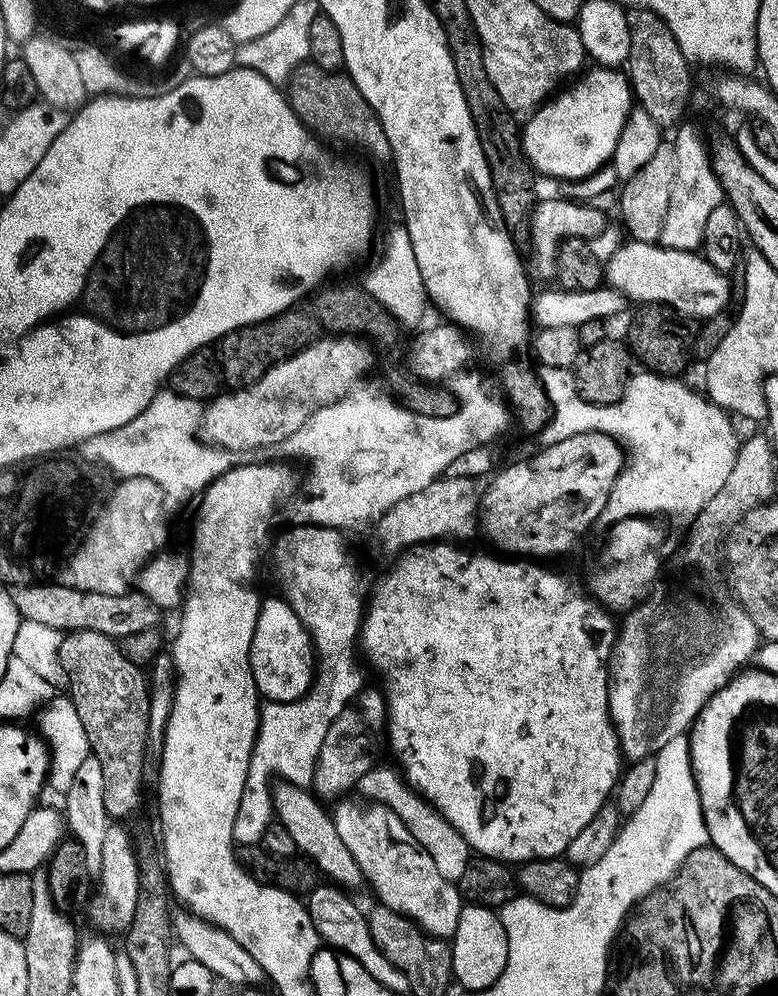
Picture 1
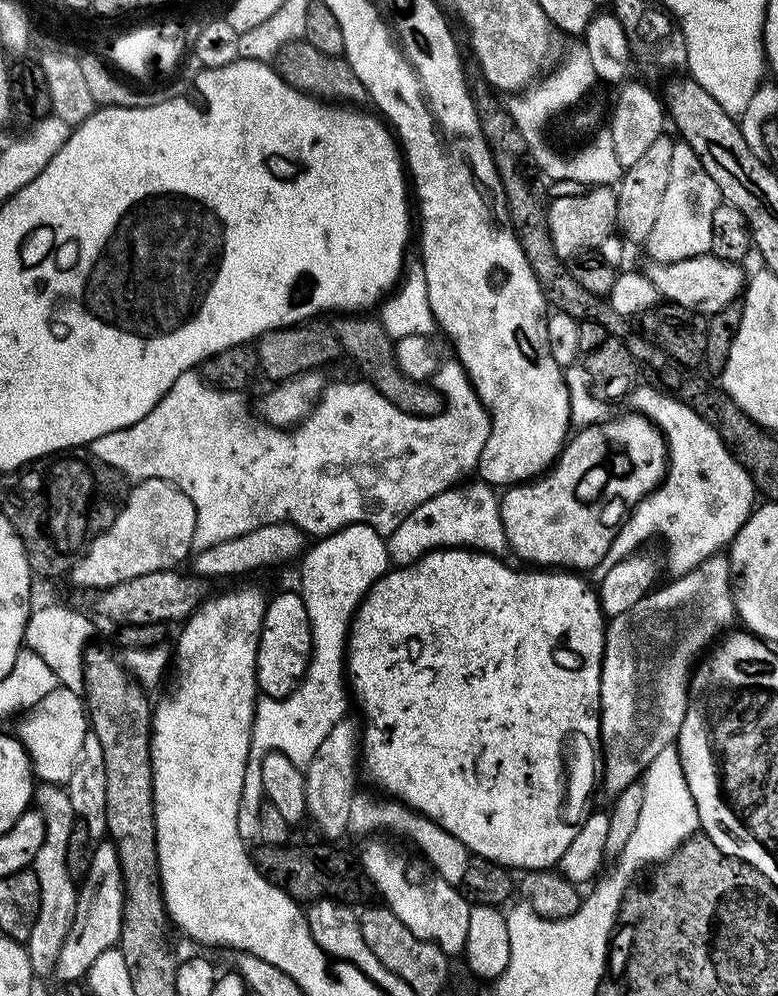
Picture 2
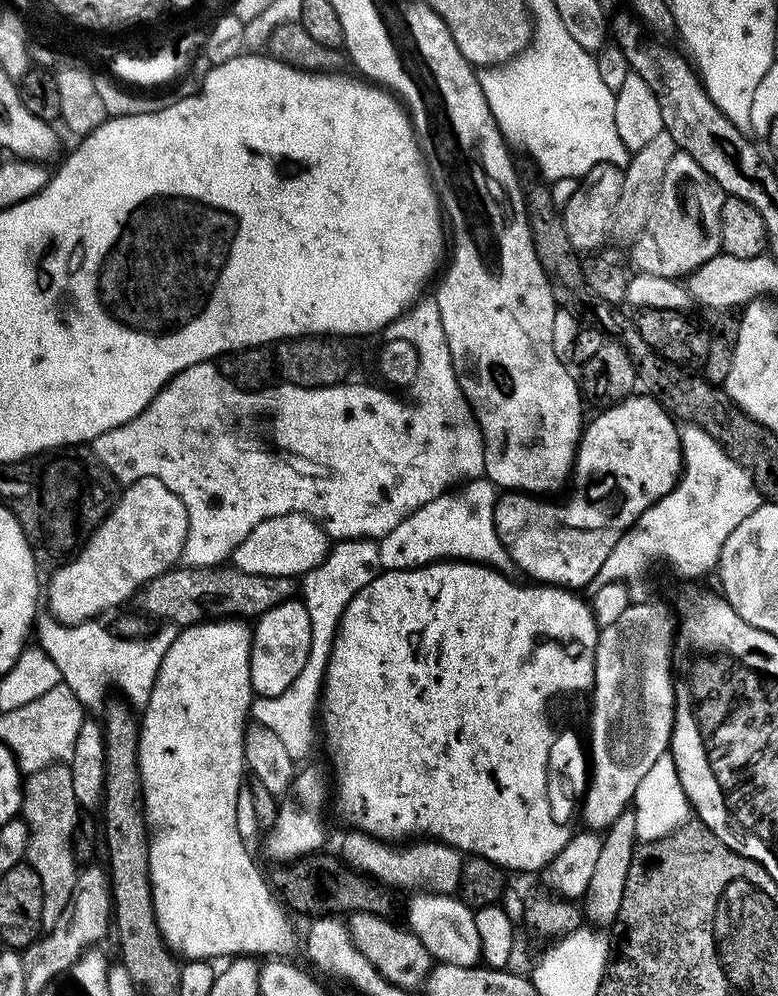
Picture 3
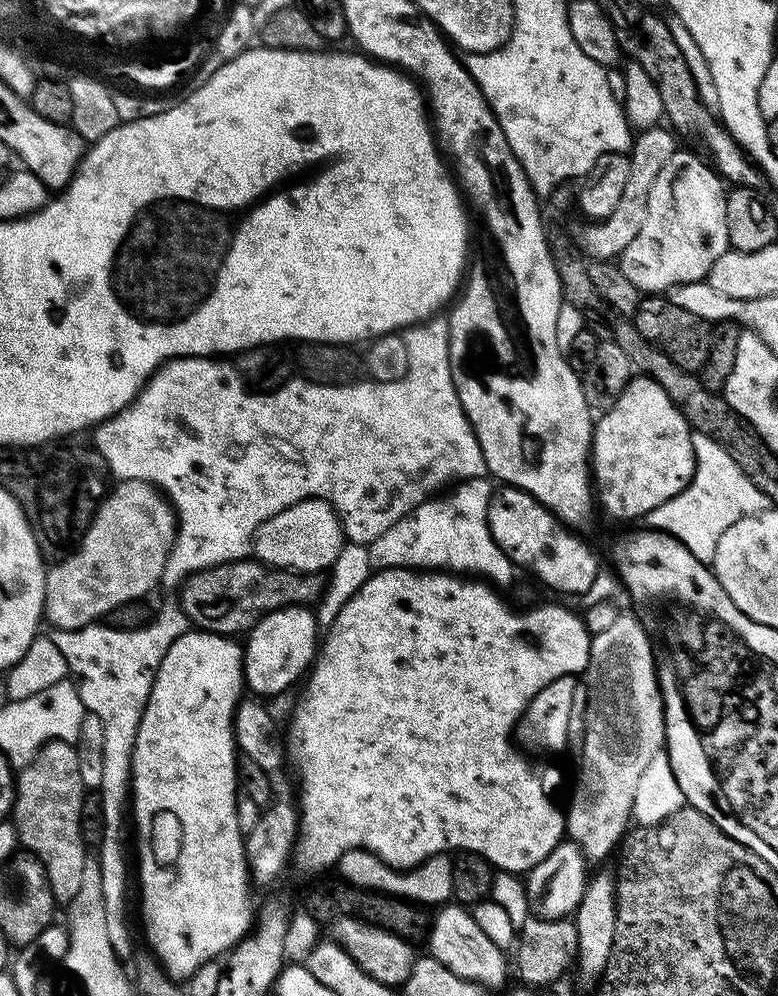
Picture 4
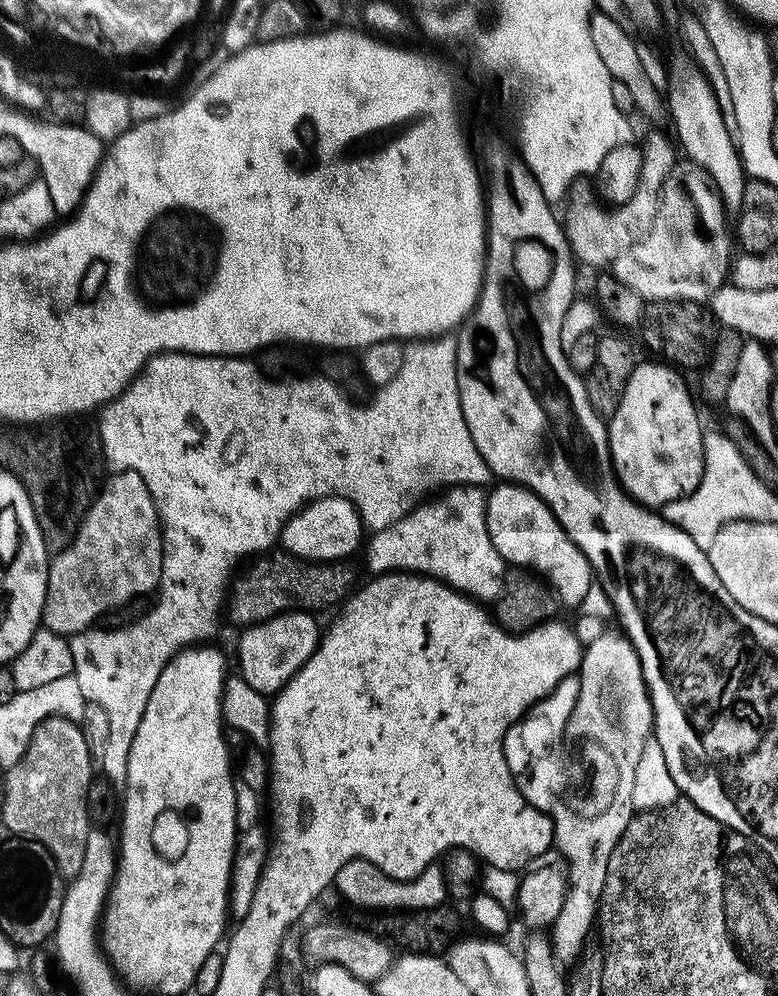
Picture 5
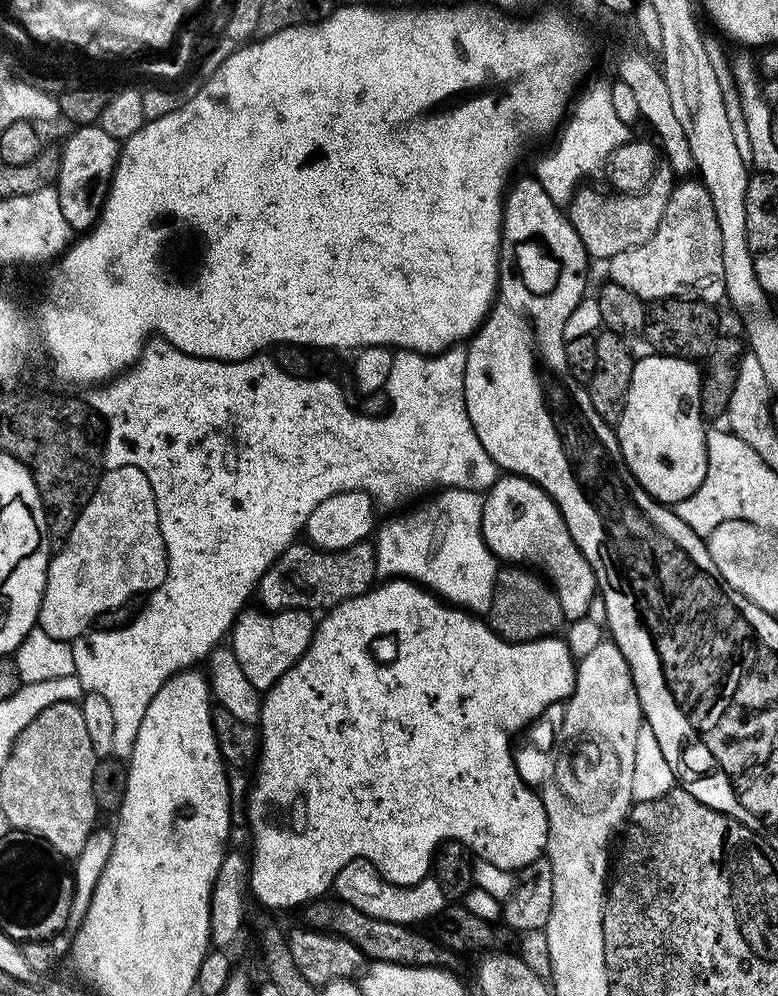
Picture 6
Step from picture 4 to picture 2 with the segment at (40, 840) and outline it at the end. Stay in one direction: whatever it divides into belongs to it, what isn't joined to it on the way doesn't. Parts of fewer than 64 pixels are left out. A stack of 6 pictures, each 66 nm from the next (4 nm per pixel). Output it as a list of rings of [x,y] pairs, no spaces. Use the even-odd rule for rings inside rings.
[[[37,783],[34,788],[34,808],[44,816],[46,834],[42,842],[42,850],[32,860],[30,868],[38,878],[40,891],[40,909],[38,922],[34,922],[34,930],[30,930],[30,938],[26,942],[30,954],[30,966],[33,977],[51,977],[56,970],[59,951],[71,928],[75,914],[77,881],[66,866],[66,850],[70,846],[70,834],[78,822],[74,814],[74,806],[70,806],[67,787],[59,784]]]

